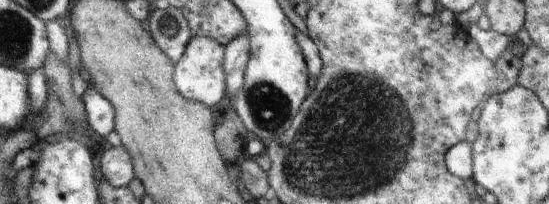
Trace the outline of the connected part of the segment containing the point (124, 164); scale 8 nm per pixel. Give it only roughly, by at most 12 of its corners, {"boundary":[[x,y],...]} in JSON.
{"boundary":[[113,147],[101,166],[112,186],[126,188],[136,177],[130,153]]}

